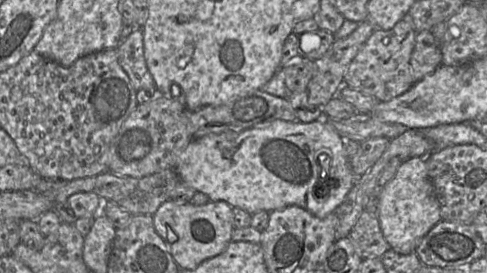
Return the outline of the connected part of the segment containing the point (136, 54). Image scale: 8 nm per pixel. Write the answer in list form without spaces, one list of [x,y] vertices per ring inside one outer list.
[[[134,30],[118,47],[117,60],[122,69],[128,74],[135,90],[152,87],[155,81],[150,74],[144,57],[143,31]]]

